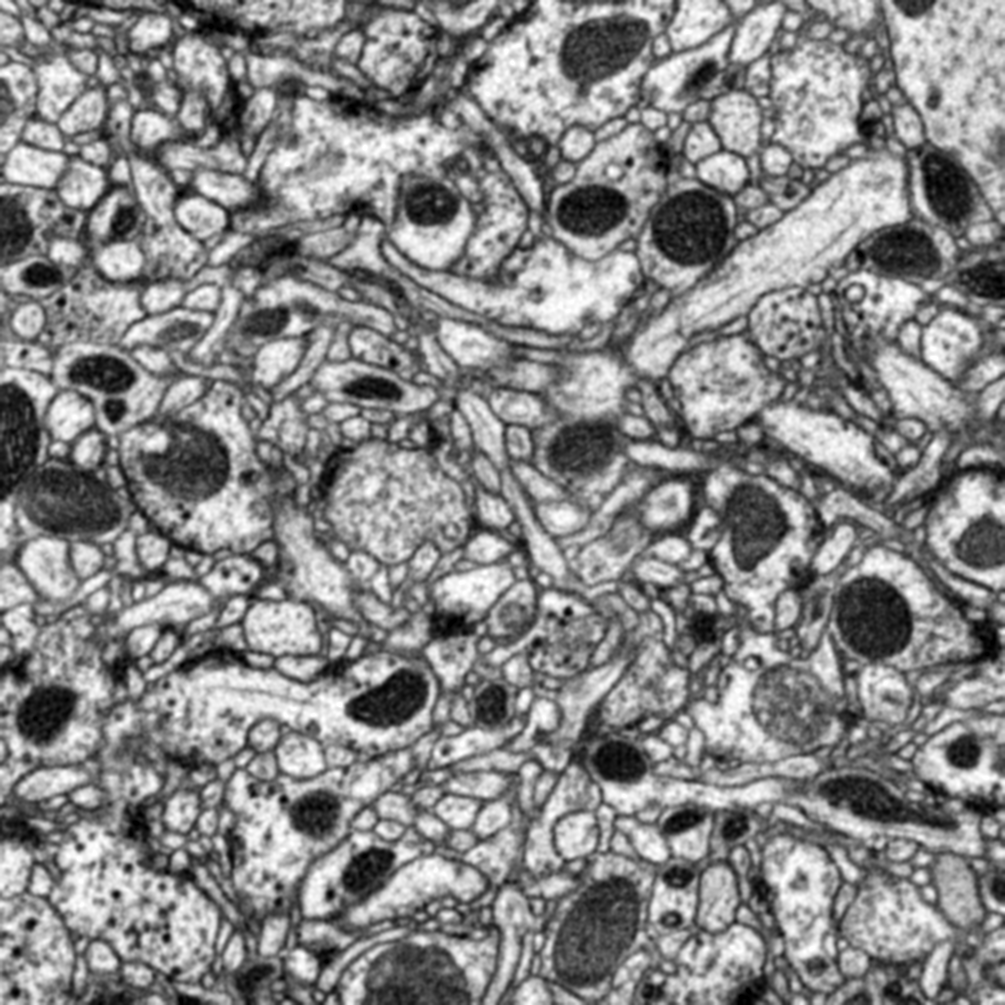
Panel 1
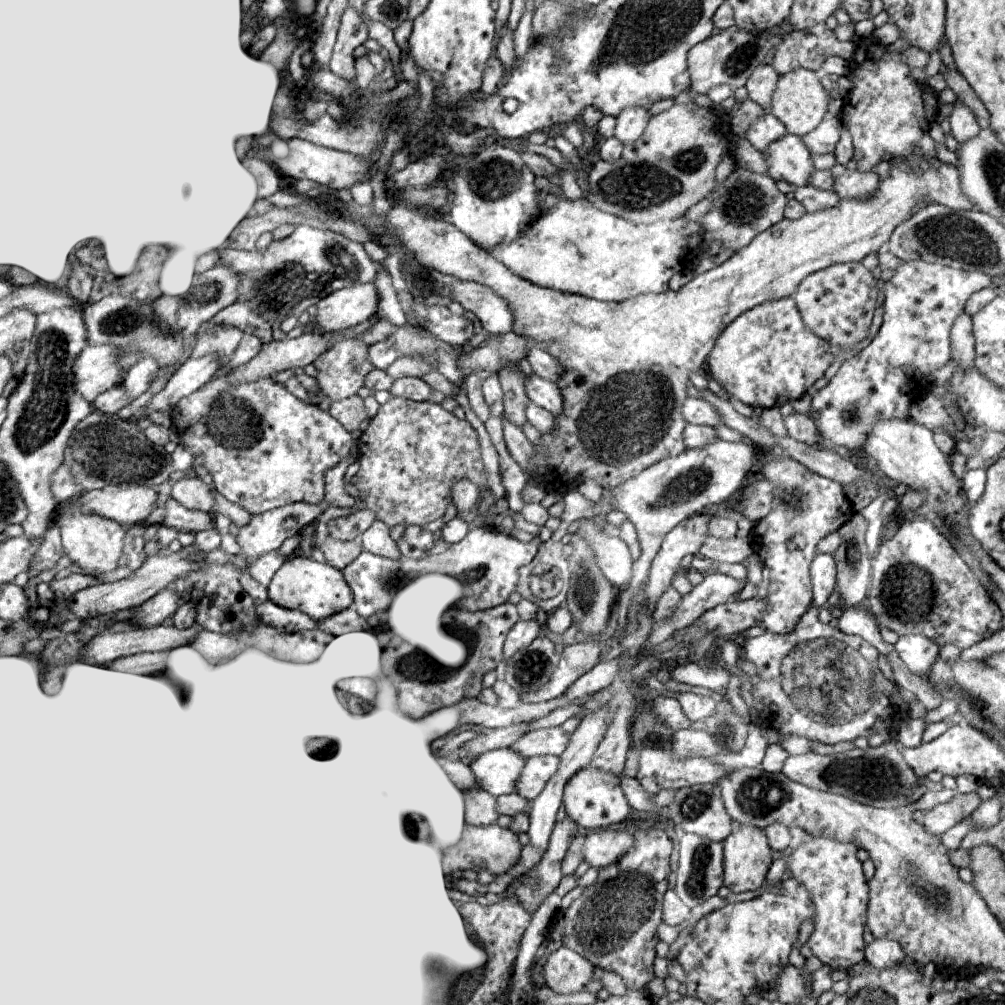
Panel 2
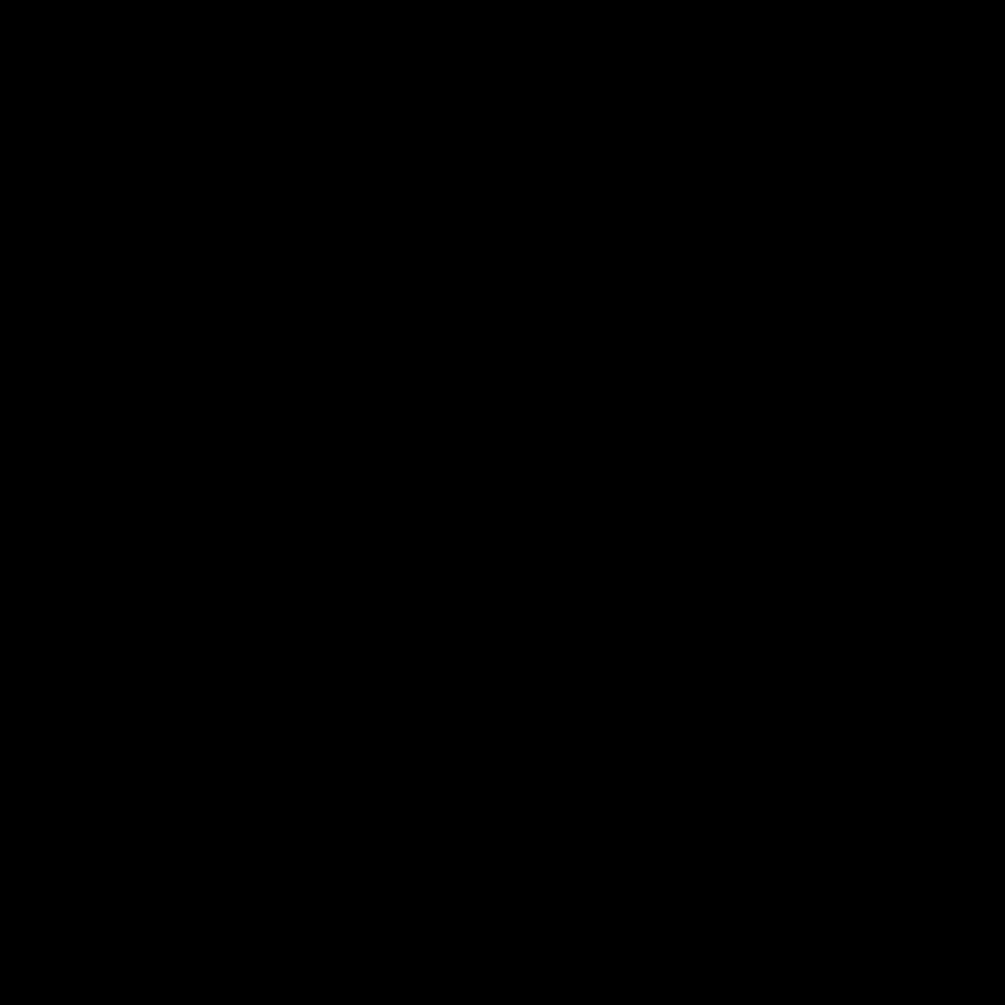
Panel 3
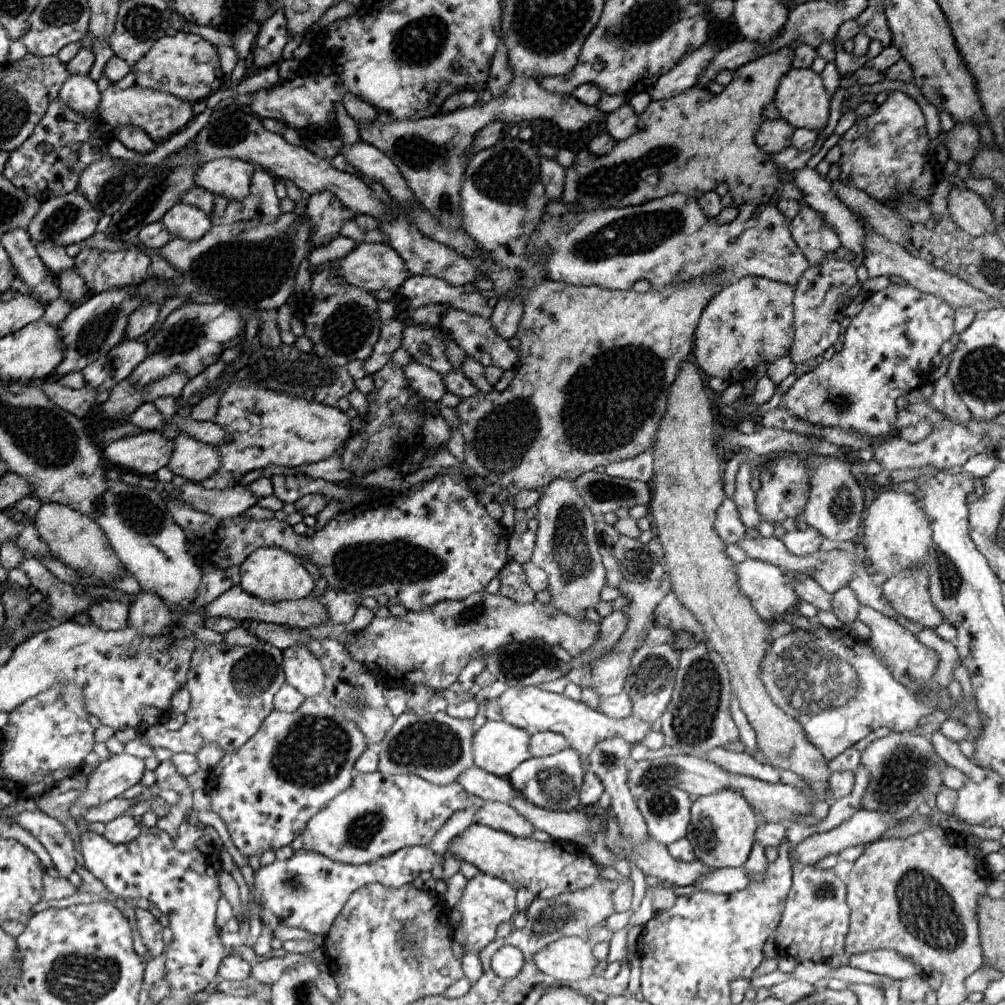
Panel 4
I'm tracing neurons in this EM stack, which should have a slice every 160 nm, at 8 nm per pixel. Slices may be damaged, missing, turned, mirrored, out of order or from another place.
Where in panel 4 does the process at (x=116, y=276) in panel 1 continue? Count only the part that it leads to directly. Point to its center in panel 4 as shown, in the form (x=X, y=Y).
(x=183, y=221)

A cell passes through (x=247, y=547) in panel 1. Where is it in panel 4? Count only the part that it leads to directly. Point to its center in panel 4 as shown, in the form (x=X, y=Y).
(x=264, y=428)

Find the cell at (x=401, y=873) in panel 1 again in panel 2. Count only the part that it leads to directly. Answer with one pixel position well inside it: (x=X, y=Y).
(x=465, y=847)

